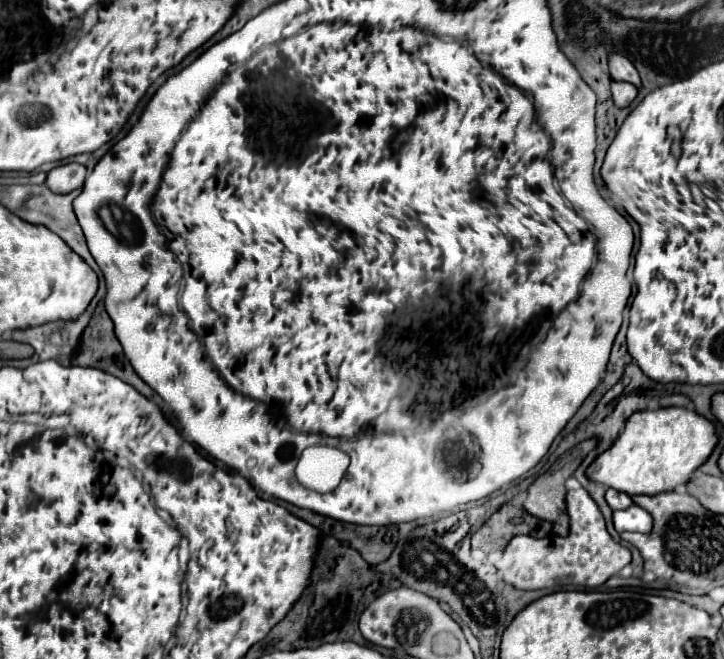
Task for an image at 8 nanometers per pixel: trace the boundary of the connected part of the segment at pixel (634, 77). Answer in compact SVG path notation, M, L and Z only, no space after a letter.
M613 53L609 57L609 67L611 67L611 77L613 81L627 81L633 83L637 89L641 89L641 79L637 69L633 67L633 63L625 57L621 57L619 53Z

